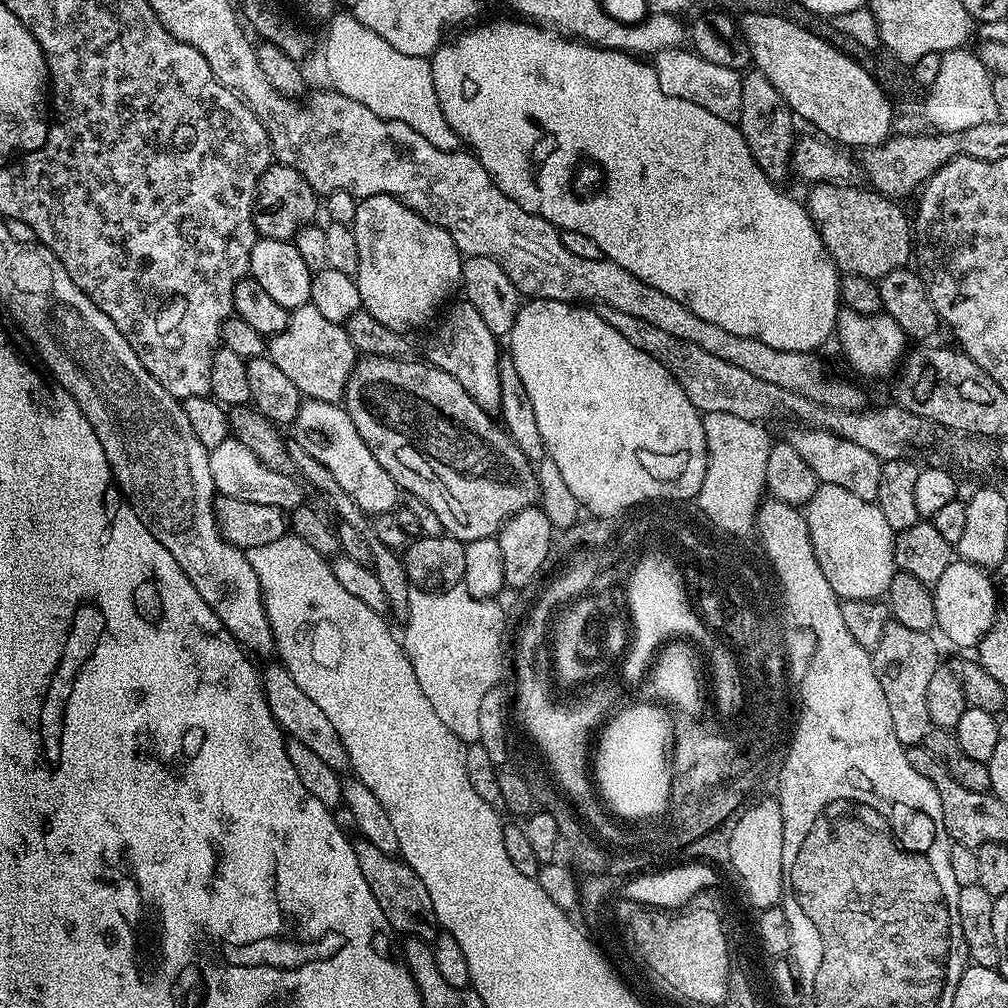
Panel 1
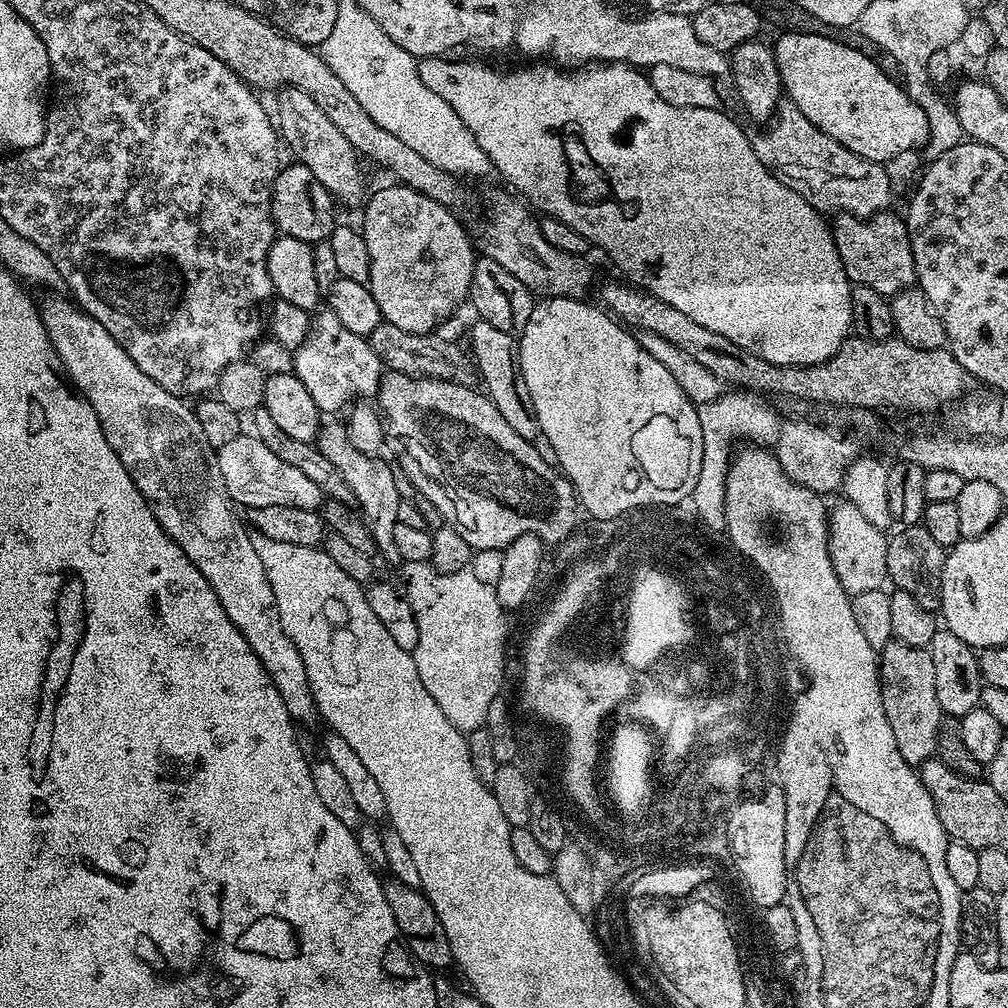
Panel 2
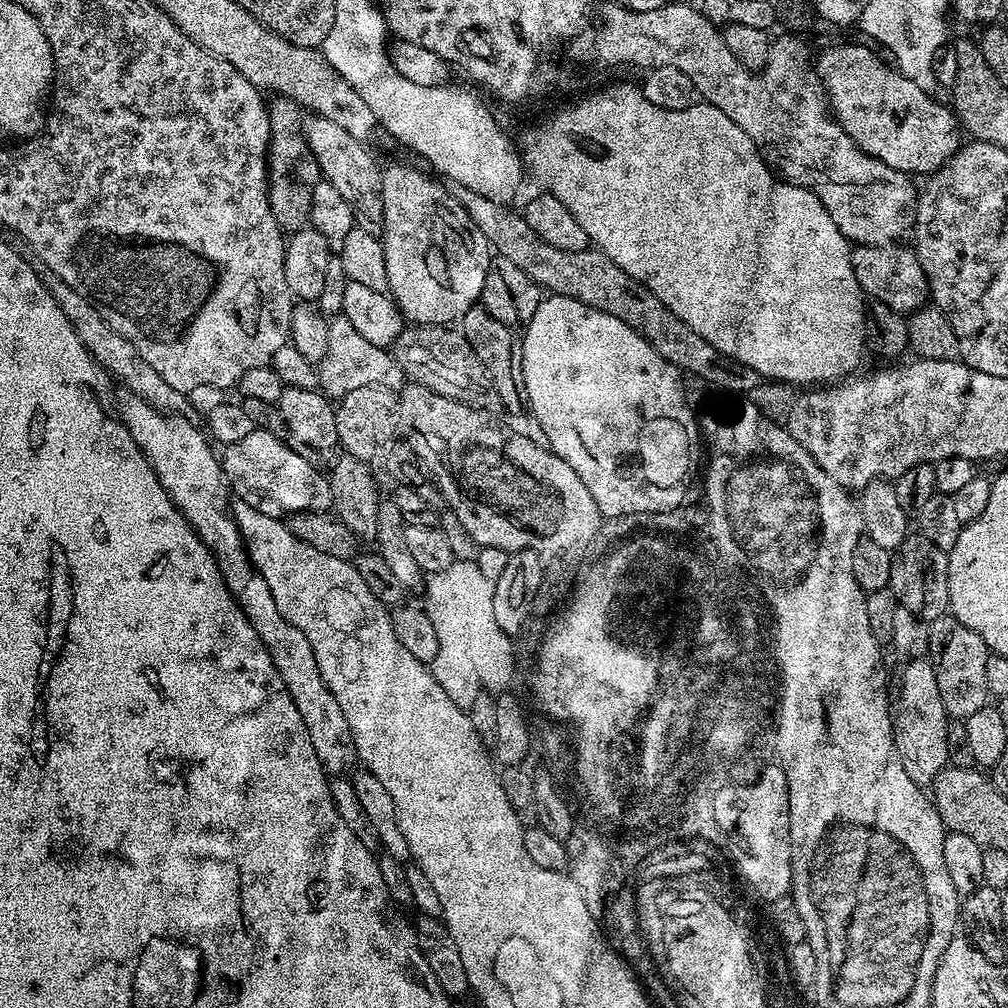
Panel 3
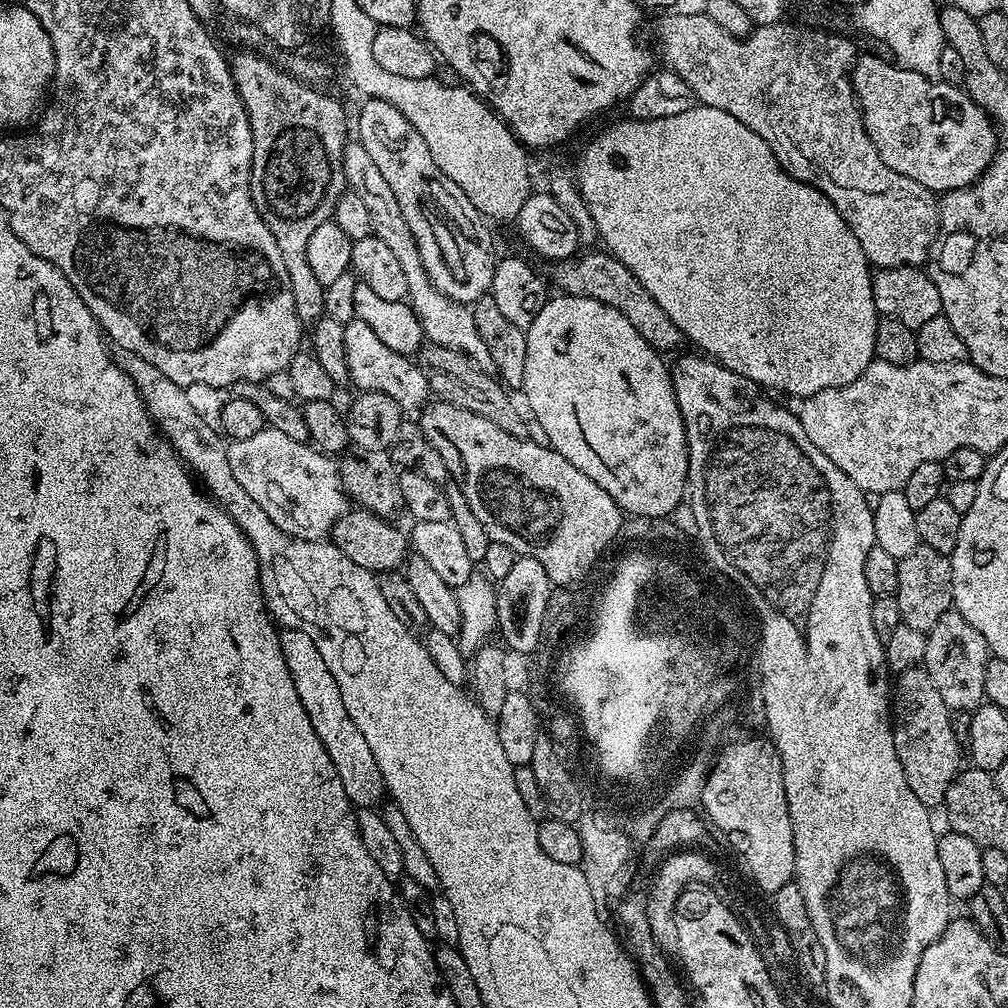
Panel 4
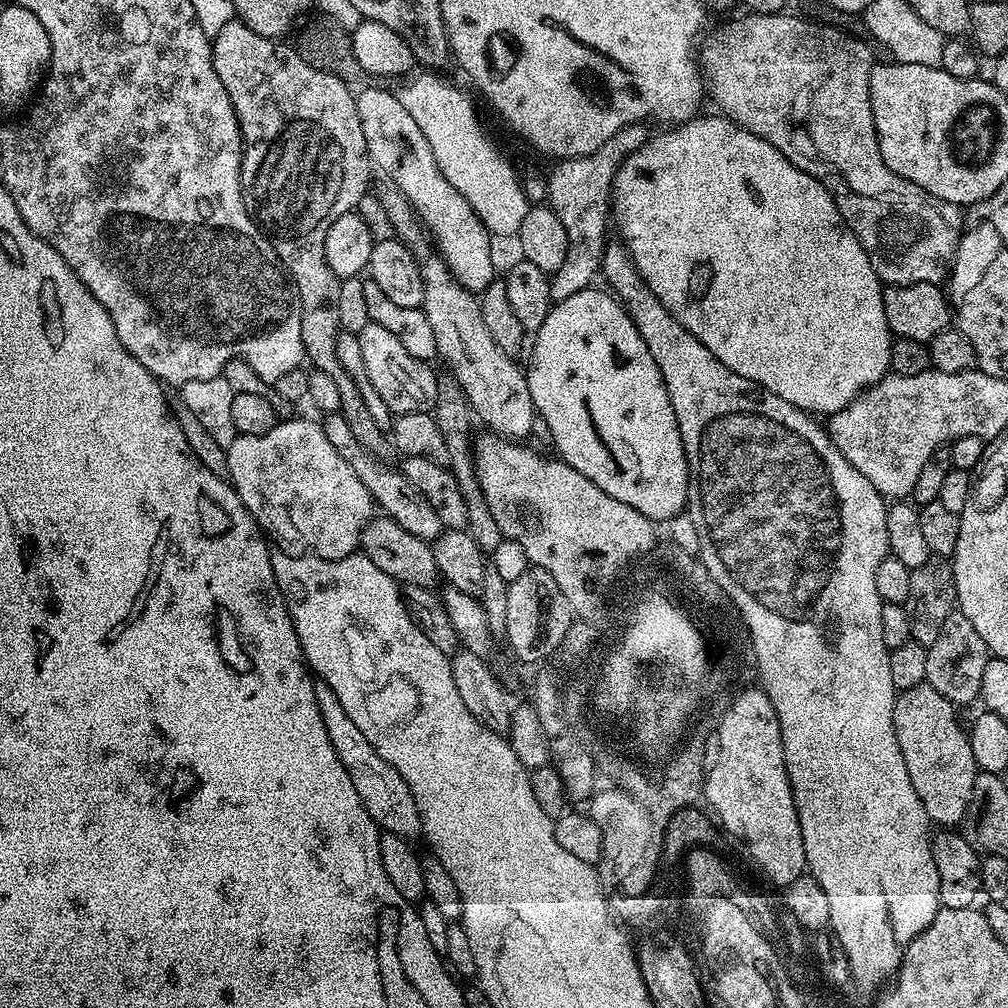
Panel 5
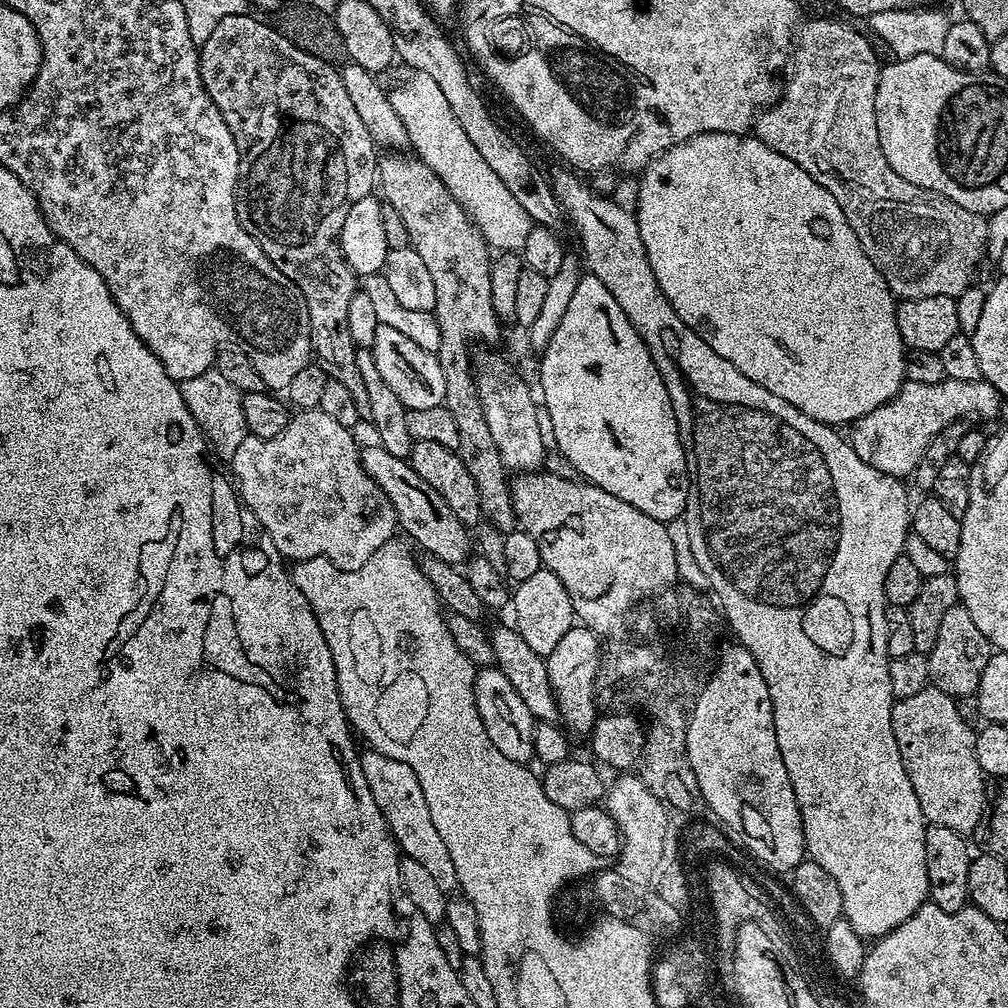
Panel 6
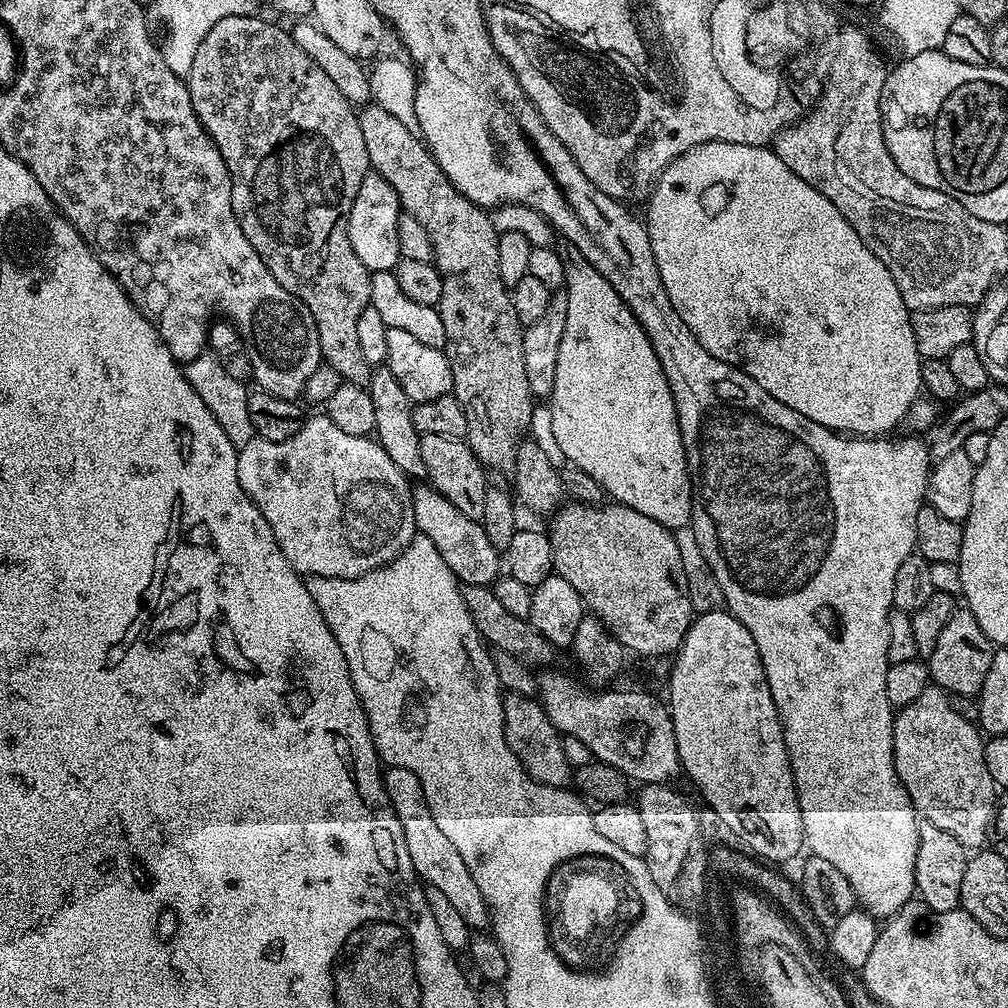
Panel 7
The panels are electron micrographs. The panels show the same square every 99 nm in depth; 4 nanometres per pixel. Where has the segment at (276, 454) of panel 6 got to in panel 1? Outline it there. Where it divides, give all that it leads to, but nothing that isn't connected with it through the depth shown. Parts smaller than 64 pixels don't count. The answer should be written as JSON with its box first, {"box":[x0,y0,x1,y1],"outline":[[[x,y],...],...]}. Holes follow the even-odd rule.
{"box":[208,438,306,510],"outline":[[[229,438],[226,442],[214,446],[208,453],[210,458],[210,474],[214,477],[214,486],[221,497],[229,496],[238,498],[242,502],[258,502],[262,506],[279,506],[285,510],[291,510],[305,503],[306,496],[298,483],[295,475],[288,476],[287,471],[279,472],[270,466],[266,466],[250,450],[250,446],[242,446],[242,442],[235,438]]]}

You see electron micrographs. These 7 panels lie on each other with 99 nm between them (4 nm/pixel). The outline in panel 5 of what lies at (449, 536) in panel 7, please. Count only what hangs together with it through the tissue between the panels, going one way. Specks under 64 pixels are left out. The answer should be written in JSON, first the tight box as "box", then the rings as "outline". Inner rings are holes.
{"box":[322,414,442,541],"outline":[[[342,414],[325,415],[322,423],[326,438],[330,438],[334,450],[338,450],[338,454],[342,454],[342,458],[346,458],[346,462],[352,464],[352,469],[356,471],[358,478],[362,478],[362,486],[366,486],[366,490],[378,505],[379,511],[394,522],[398,522],[402,530],[410,530],[410,534],[423,540],[435,541],[442,531],[438,514],[434,514],[434,506],[430,506],[430,502],[426,502],[426,498],[422,498],[422,494],[418,494],[418,490],[410,486],[408,479],[400,473],[399,467],[392,465],[391,468],[390,465],[384,464],[388,462],[381,462],[368,452],[354,434],[354,430],[350,430]]]}

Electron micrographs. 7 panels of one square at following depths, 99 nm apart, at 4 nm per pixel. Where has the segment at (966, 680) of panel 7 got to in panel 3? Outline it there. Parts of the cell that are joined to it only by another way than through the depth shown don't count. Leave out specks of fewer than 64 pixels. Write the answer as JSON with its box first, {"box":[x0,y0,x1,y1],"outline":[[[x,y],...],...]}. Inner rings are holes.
{"box":[928,614,990,722],"outline":[[[951,614],[939,616],[928,624],[930,646],[928,656],[932,669],[938,678],[938,694],[942,698],[942,706],[946,706],[949,717],[953,721],[963,722],[970,714],[989,707],[990,693],[986,686],[986,662],[989,658],[988,647],[970,626],[962,626],[958,618]]]}

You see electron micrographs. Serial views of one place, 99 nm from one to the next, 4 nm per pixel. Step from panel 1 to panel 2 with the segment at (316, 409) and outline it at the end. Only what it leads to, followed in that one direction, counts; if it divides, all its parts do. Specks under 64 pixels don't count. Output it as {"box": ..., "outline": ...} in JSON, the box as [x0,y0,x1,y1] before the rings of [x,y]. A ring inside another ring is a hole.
{"box":[318,423,401,565],"outline":[[[325,423],[321,427],[318,437],[318,449],[338,468],[342,478],[350,490],[353,491],[358,512],[362,517],[365,526],[368,528],[369,534],[372,535],[375,547],[381,552],[384,551],[384,556],[390,563],[399,565],[401,563],[400,555],[398,554],[398,546],[394,546],[394,526],[398,524],[398,502],[401,500],[398,490],[394,487],[394,468],[391,463],[387,464],[384,460],[378,460],[375,455],[368,455],[354,447],[351,439],[348,437],[348,429],[343,423],[328,424]]]}

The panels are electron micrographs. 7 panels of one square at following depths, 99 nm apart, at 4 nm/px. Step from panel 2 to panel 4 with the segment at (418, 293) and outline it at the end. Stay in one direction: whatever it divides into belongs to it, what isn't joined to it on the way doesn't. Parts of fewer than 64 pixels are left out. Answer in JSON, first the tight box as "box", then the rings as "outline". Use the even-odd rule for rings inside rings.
{"box":[354,98,498,304],"outline":[[[371,98],[363,103],[360,117],[354,120],[355,131],[356,128],[360,131],[358,143],[374,158],[390,190],[394,190],[394,198],[398,198],[398,206],[402,206],[402,218],[406,218],[406,226],[410,226],[410,234],[414,234],[430,282],[442,290],[446,298],[454,298],[454,302],[475,304],[491,293],[498,259],[498,253],[492,249],[489,221],[480,215],[474,202],[462,194],[462,186],[438,170],[438,162],[430,155],[426,138],[414,130],[400,110],[390,106],[390,102]]]}

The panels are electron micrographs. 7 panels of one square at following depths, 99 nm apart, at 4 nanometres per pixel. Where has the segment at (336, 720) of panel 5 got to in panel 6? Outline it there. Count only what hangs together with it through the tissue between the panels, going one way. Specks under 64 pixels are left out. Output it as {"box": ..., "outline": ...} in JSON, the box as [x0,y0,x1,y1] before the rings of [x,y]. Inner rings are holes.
{"box":[360,750,460,893],"outline":[[[371,750],[360,752],[360,765],[366,786],[370,786],[370,794],[374,794],[374,802],[378,810],[382,810],[382,818],[386,818],[388,831],[395,838],[396,847],[404,856],[420,863],[432,875],[434,882],[442,886],[444,893],[455,893],[460,883],[454,870],[454,858],[450,858],[450,850],[446,850],[442,837],[434,827],[434,821],[430,818],[430,806],[426,806],[426,798],[414,770]]]}

